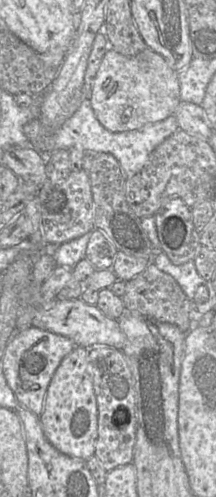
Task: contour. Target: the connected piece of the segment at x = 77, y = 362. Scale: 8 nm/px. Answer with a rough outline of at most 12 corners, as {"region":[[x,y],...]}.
{"region":[[76,345],[39,418],[61,453],[132,463],[124,353]]}

